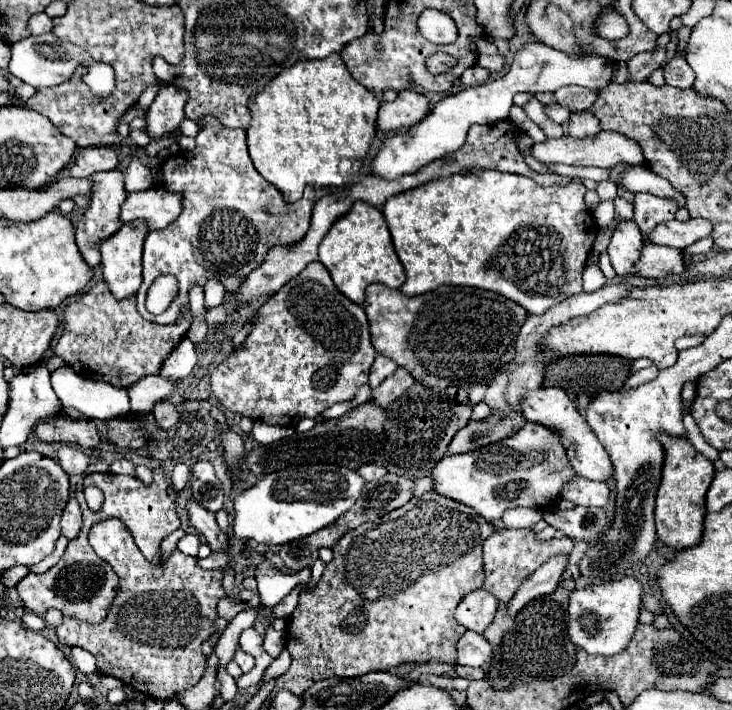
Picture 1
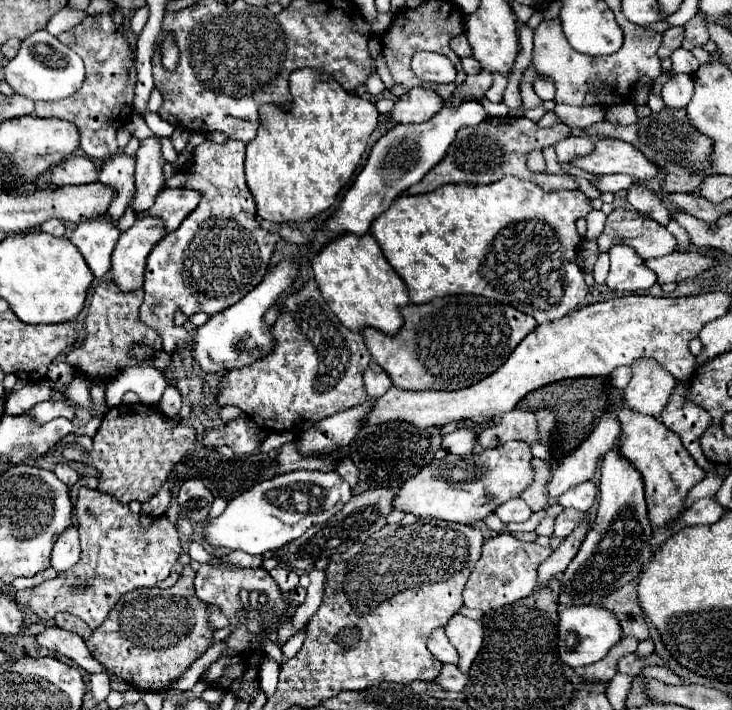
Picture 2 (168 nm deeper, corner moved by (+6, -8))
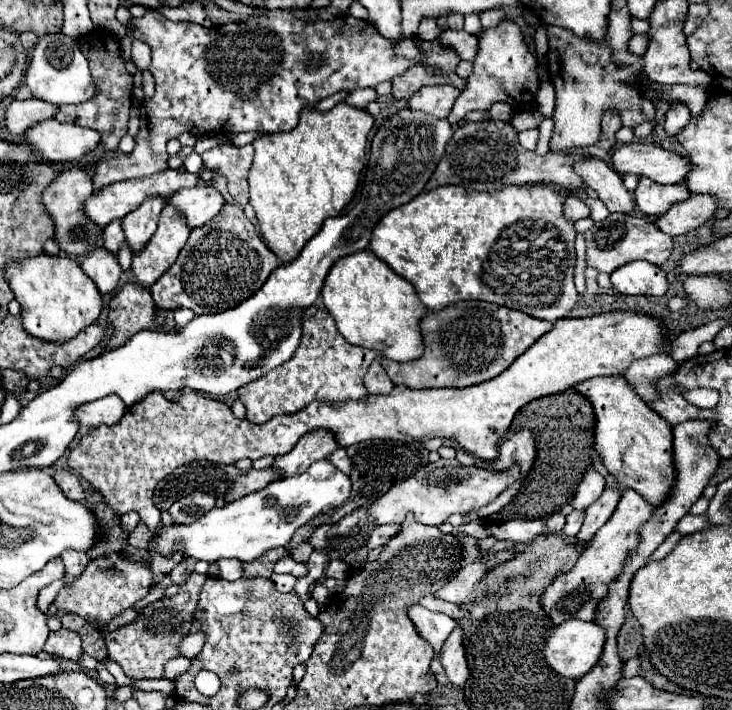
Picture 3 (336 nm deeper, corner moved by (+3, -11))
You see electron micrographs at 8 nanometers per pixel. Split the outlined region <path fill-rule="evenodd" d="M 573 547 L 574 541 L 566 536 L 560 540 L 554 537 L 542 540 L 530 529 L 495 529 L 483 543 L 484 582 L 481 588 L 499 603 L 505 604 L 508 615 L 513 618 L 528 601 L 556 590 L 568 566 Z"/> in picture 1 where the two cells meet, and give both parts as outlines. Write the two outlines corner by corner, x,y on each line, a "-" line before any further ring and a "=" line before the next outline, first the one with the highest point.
530,529
496,530
483,543
483,573
484,582
481,586
485,592
494,596
499,603
509,604
520,589
524,580
528,579
541,564
545,564
551,556
557,554
570,554
574,541
564,536
560,540
552,538
542,540
=
557,554
551,556
545,564
541,564
528,579
524,580
512,601
506,605
508,615
513,618
528,601
554,592
568,563
568,554

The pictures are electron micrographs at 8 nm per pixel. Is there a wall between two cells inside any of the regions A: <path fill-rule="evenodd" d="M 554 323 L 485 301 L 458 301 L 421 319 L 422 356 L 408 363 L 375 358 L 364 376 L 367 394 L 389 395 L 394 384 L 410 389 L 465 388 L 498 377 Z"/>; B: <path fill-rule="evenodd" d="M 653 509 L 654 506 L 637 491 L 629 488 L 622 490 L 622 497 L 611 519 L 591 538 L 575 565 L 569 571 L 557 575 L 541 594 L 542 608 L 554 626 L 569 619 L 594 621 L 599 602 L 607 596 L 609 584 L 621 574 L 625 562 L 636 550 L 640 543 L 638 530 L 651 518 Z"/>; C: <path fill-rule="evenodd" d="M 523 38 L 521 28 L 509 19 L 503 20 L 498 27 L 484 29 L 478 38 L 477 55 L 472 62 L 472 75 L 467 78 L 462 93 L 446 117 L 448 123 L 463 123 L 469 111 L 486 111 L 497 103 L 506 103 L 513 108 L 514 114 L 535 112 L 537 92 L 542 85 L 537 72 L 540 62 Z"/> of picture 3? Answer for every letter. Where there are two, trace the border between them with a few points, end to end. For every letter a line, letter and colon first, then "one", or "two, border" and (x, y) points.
A: two, border (381, 359), (379, 361), (380, 365), (394, 383)
B: one
C: one

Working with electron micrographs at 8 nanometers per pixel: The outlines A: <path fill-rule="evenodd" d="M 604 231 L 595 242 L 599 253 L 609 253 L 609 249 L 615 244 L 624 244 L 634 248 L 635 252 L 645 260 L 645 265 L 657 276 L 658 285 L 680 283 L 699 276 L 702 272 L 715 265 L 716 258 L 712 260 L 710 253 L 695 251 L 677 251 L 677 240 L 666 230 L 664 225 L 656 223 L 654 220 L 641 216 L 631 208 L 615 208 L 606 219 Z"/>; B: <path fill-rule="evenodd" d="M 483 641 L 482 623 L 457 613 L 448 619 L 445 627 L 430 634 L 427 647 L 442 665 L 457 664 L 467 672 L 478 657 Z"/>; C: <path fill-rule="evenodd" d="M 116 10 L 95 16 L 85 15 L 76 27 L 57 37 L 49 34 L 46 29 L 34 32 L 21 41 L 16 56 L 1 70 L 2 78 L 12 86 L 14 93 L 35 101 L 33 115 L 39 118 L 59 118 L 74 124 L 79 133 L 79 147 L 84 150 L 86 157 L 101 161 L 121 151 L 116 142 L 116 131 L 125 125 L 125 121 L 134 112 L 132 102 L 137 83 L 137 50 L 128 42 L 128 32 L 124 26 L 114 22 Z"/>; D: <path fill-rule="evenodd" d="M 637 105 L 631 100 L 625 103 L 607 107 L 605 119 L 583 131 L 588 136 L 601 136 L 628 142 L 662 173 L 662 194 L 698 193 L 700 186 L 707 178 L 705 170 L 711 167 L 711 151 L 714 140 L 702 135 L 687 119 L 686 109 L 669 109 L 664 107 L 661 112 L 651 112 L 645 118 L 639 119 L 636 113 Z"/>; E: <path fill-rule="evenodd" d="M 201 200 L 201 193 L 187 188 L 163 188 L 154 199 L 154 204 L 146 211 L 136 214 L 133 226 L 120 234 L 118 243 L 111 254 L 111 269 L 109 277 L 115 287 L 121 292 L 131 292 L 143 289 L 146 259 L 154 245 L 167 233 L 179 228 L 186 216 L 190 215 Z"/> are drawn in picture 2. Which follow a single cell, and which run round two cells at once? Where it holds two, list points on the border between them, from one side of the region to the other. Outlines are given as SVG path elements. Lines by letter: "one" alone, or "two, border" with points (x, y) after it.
A: two, border (676, 251), (671, 251), (657, 257), (650, 257), (645, 261)
B: two, border (445, 627), (445, 636), (457, 652), (457, 663)
C: two, border (57, 37), (82, 60), (84, 77), (72, 95), (56, 100), (35, 101)
D: two, border (638, 118), (633, 123), (628, 124), (614, 123), (605, 119)
E: two, border (136, 219), (156, 216), (163, 223), (166, 233)

